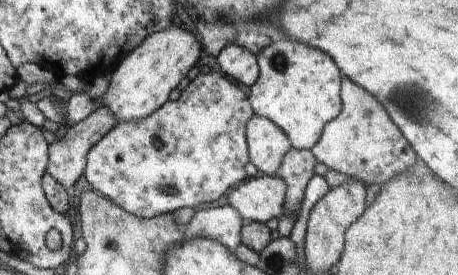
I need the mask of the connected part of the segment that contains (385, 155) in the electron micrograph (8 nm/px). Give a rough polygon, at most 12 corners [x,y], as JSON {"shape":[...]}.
{"shape":[[343,74],[341,112],[310,150],[367,185],[417,165],[383,105]]}

